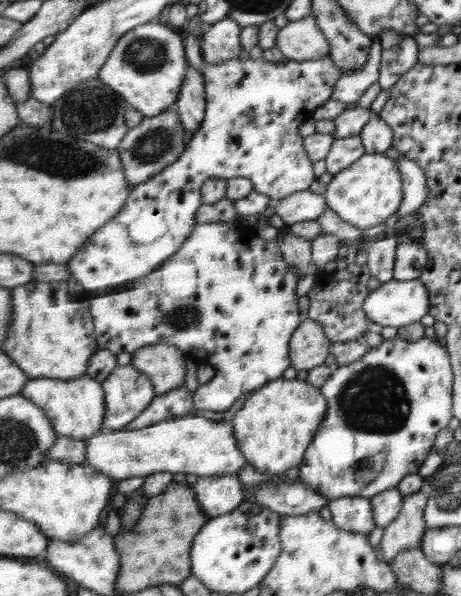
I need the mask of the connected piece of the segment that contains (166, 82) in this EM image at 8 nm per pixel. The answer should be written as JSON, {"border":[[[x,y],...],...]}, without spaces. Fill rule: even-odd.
{"border":[[[159,21],[141,24],[121,36],[113,51],[109,52],[108,60],[105,60],[97,78],[116,90],[128,102],[129,107],[139,111],[144,118],[155,117],[168,111],[180,96],[182,85],[186,82],[187,60],[185,60],[185,53],[181,36],[175,34],[168,24],[163,25]]]}

